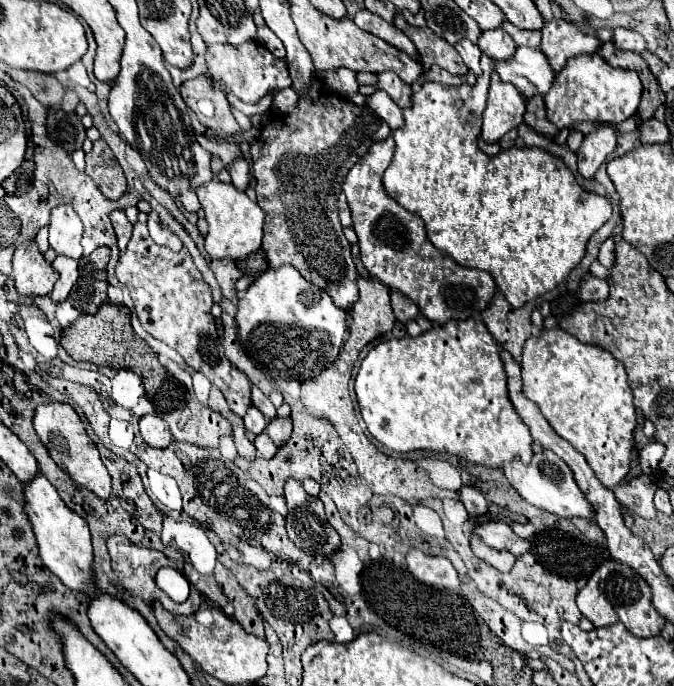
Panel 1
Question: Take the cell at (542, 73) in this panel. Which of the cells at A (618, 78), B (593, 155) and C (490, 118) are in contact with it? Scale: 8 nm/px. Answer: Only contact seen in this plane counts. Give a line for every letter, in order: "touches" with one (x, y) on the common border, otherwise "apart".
A: touches (550, 86)
B: apart
C: touches (509, 82)

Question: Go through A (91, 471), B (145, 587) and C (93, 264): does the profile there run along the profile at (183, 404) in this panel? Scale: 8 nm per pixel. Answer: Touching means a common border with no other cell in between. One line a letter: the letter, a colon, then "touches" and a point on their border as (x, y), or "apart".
A: apart
B: apart
C: touches (96, 310)

